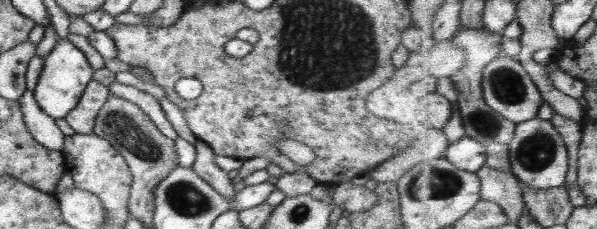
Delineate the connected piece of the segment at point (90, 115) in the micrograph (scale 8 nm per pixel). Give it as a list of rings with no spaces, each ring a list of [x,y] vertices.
[[[94,79],[90,80],[78,104],[63,119],[76,133],[89,135],[93,132],[96,115],[104,106],[109,94],[109,87]]]

